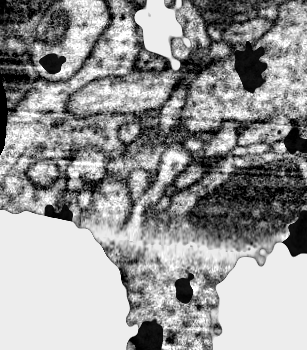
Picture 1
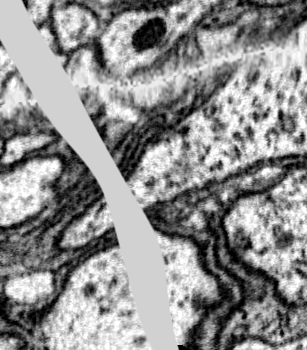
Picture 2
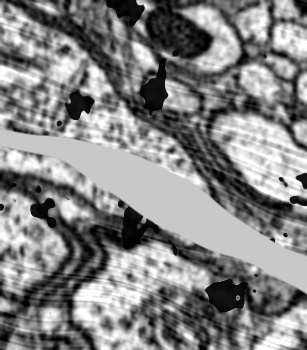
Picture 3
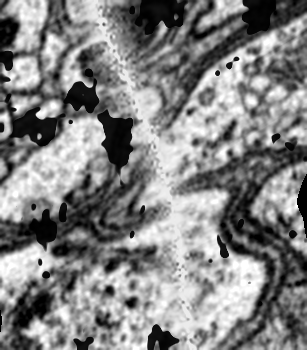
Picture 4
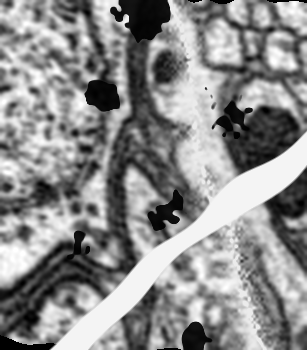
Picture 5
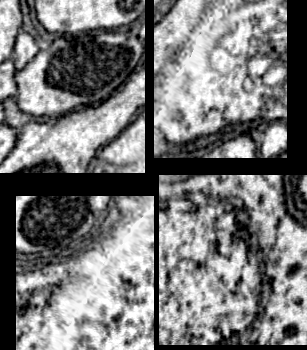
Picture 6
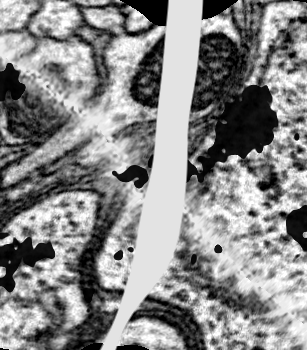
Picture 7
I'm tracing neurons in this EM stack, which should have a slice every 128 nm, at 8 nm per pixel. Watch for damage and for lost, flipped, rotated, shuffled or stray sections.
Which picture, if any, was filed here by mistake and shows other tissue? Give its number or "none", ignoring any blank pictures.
1

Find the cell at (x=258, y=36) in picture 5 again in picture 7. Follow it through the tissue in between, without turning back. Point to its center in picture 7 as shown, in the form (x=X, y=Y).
(x=106, y=19)

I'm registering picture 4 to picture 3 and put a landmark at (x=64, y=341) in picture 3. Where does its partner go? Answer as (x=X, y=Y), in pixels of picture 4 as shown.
(x=234, y=321)

